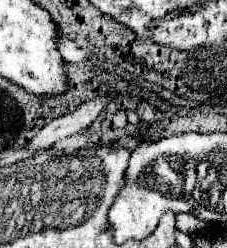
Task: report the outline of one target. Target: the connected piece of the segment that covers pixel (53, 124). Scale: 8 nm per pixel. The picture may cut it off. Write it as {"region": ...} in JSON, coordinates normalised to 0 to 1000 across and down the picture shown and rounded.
{"region":[[[471,387],[392,403],[374,419],[357,419],[330,452],[304,452],[286,468],[260,468],[242,484],[225,484],[216,500],[198,500],[172,540],[119,581],[119,613],[128,629],[145,629],[172,605],[207,605],[225,597],[242,573],[260,573],[269,556],[295,556],[348,524],[374,524],[410,500],[410,484],[436,468],[436,452],[463,435]]]}

